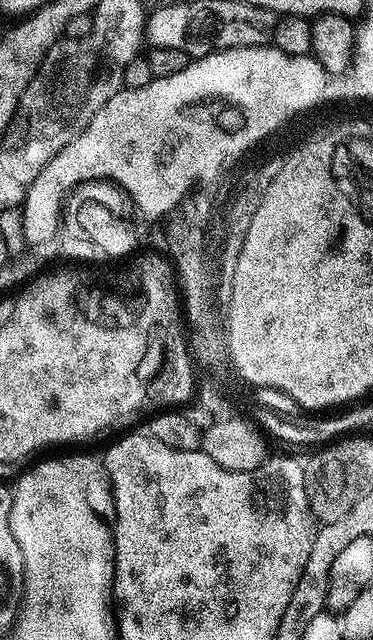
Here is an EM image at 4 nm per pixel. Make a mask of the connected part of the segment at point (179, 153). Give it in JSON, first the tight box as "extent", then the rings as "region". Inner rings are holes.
{"extent":[19,45,320,245],"region":[[[271,45],[262,47],[239,47],[215,51],[201,59],[192,59],[182,69],[182,73],[174,73],[174,77],[158,77],[152,79],[150,85],[142,85],[142,89],[124,87],[34,177],[34,185],[26,193],[22,210],[19,212],[19,226],[25,233],[28,245],[42,243],[46,239],[57,236],[60,229],[61,210],[66,196],[73,192],[81,183],[92,180],[105,180],[116,184],[120,190],[127,192],[132,199],[135,210],[144,207],[144,211],[164,211],[164,207],[172,207],[176,199],[180,199],[180,191],[196,179],[196,175],[208,175],[208,171],[216,171],[216,163],[228,155],[240,151],[244,143],[252,143],[252,139],[260,139],[264,131],[276,127],[284,115],[292,111],[308,107],[320,94],[319,63],[311,53],[306,55],[291,55],[282,53],[282,49]]]}

